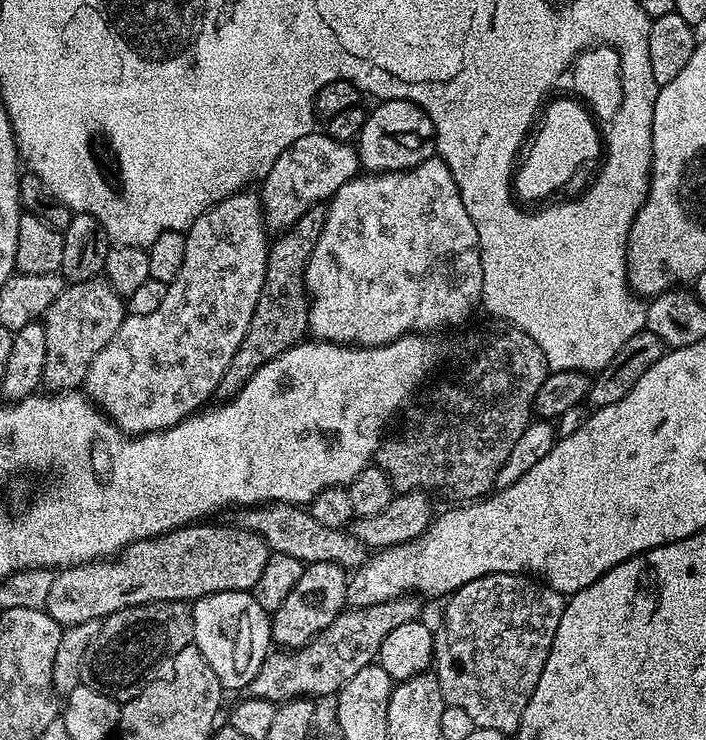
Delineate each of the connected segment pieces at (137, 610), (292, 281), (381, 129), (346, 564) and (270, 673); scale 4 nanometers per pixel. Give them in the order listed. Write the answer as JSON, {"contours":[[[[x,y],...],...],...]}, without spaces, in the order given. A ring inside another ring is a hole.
{"contours":[[[[163,600],[162,602],[154,602],[153,604],[139,604],[133,608],[118,610],[113,616],[105,616],[100,625],[100,629],[98,630],[98,634],[94,638],[94,642],[90,642],[90,646],[86,650],[86,658],[82,658],[82,674],[80,675],[81,685],[90,687],[90,689],[98,691],[99,694],[108,695],[110,698],[119,702],[134,698],[146,685],[148,685],[150,677],[157,671],[155,668],[158,667],[164,659],[165,663],[169,658],[176,656],[178,650],[182,650],[186,645],[193,643],[195,631],[196,627],[192,621],[191,607],[182,600]]],[[[313,206],[294,222],[294,226],[285,228],[271,241],[266,262],[266,278],[262,286],[262,294],[258,294],[258,306],[254,306],[254,318],[250,318],[250,326],[242,338],[242,346],[234,354],[226,374],[222,374],[222,382],[218,382],[216,396],[221,401],[231,400],[242,390],[242,386],[266,362],[278,358],[286,350],[301,343],[309,335],[308,330],[308,287],[304,284],[306,266],[310,262],[310,254],[320,237],[324,225],[325,209]]],[[[381,100],[375,106],[373,112],[365,115],[364,125],[354,144],[365,173],[407,172],[423,160],[433,159],[436,131],[428,115],[413,100]]],[[[261,504],[240,508],[238,514],[240,514],[239,527],[257,532],[267,542],[272,552],[290,554],[290,558],[298,558],[305,566],[326,562],[340,564],[345,570],[355,570],[366,559],[366,549],[362,542],[358,542],[358,538],[339,528],[322,526],[318,518],[309,514],[307,507],[295,504]]],[[[401,594],[393,600],[371,604],[365,608],[351,608],[340,613],[324,630],[308,644],[291,650],[272,650],[264,657],[258,674],[246,685],[248,696],[262,698],[277,706],[297,698],[335,697],[358,670],[373,663],[380,655],[386,634],[397,626],[421,619],[421,597],[416,594]]]]}

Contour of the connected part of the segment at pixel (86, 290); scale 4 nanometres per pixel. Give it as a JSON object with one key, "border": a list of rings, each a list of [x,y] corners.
{"border":[[[107,279],[78,280],[65,286],[42,317],[46,330],[43,387],[52,394],[79,389],[90,362],[118,334],[125,315],[125,301],[108,285]]]}

